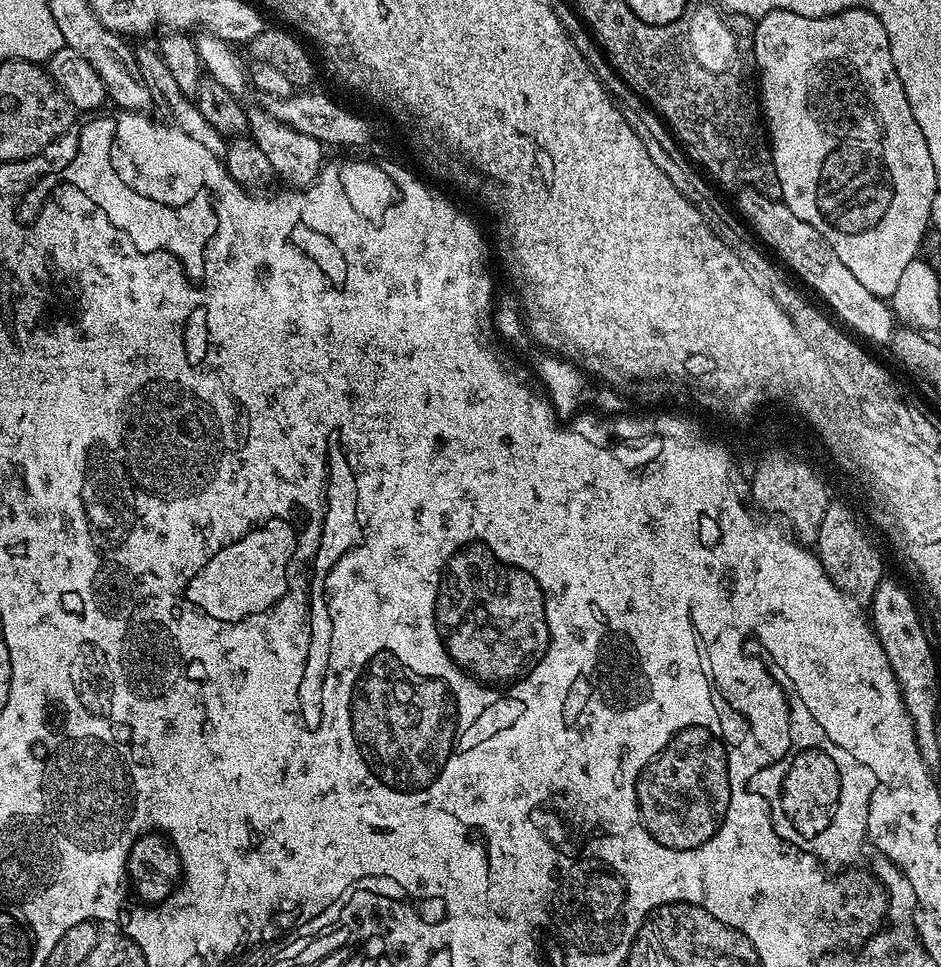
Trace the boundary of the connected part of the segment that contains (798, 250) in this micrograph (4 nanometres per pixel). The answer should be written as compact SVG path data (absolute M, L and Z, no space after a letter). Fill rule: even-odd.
M745 187L741 192L744 193L737 198L735 211L753 233L756 231L760 235L761 242L773 248L780 255L781 262L836 311L835 319L845 329L853 328L858 335L876 344L887 345L894 331L891 307L881 297L870 294L870 290L866 290L866 286L862 286L862 282L850 274L850 269L840 261L838 254L834 254L830 242L826 242L826 238L822 238L822 234L818 234L810 222L802 222L802 218L798 218L798 214L794 214L794 210L790 210L783 200L767 197L751 187Z

